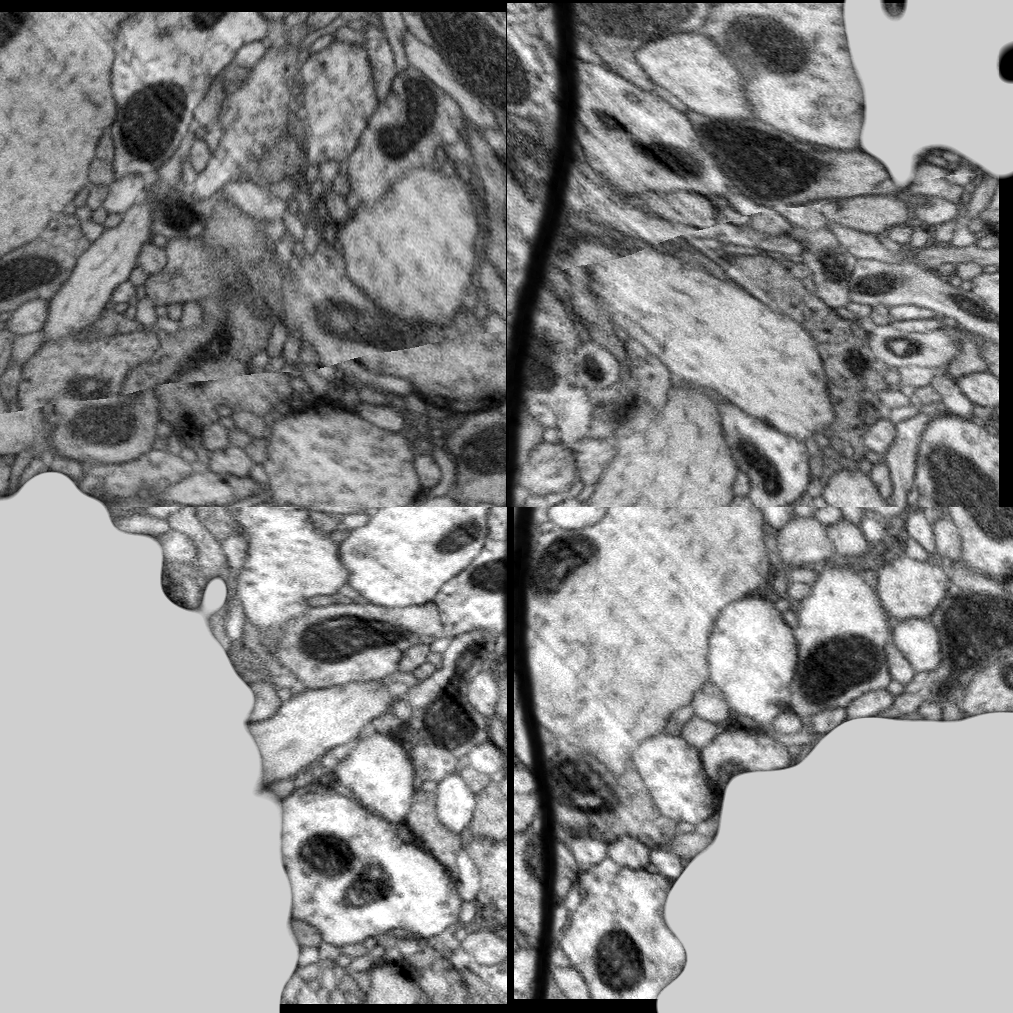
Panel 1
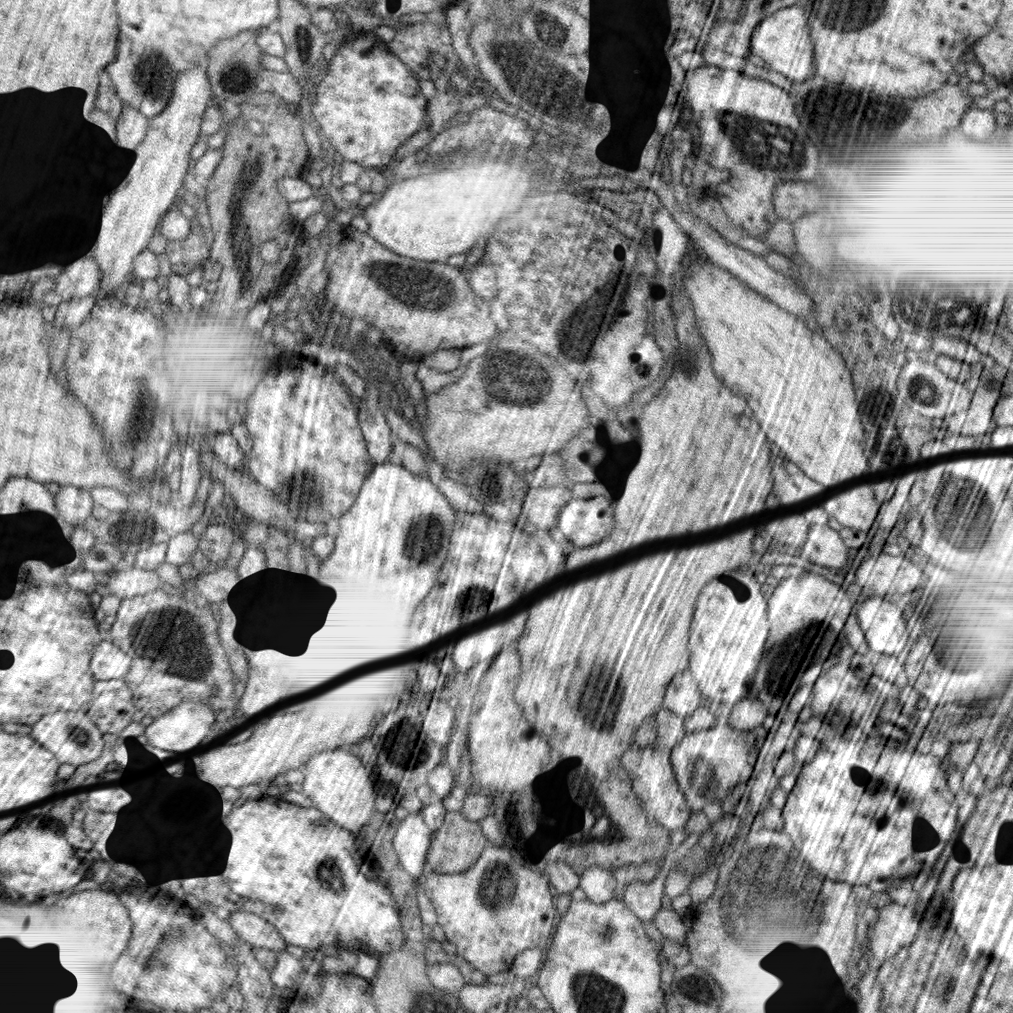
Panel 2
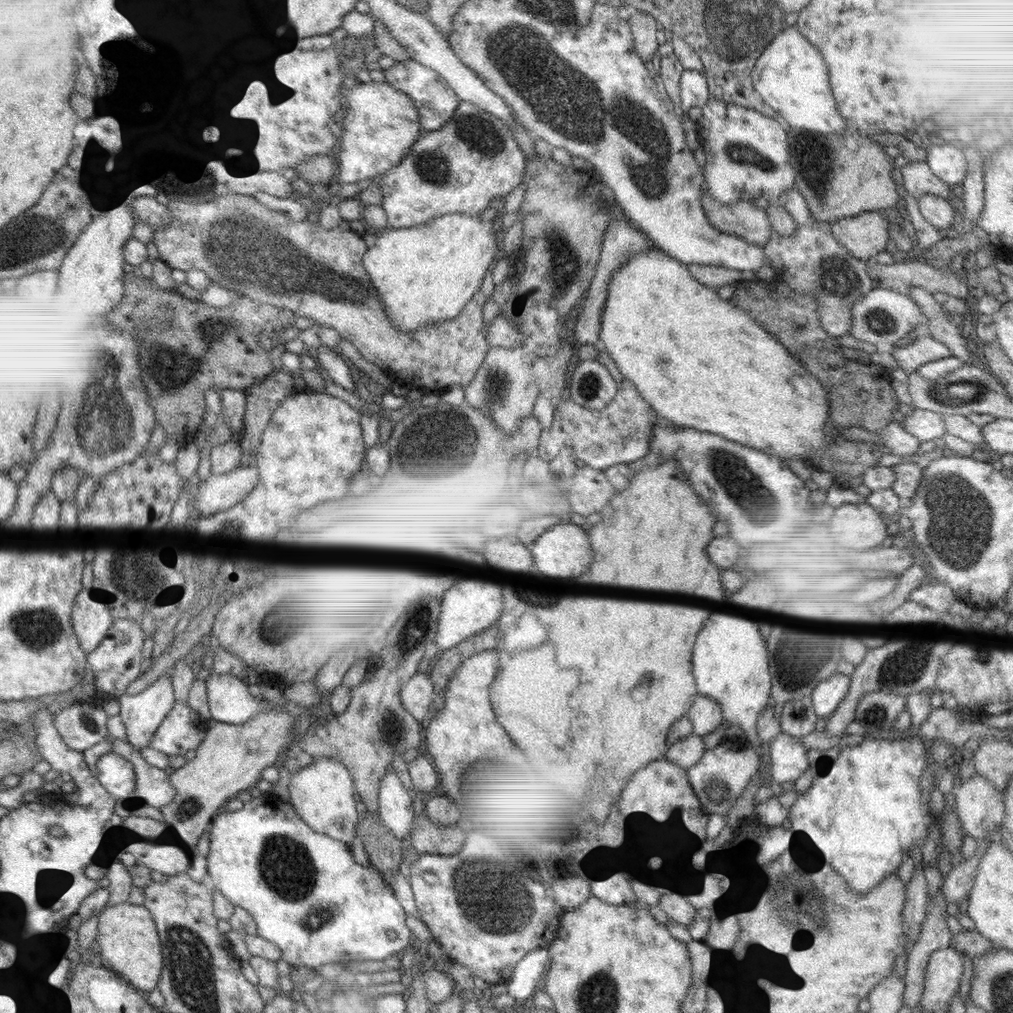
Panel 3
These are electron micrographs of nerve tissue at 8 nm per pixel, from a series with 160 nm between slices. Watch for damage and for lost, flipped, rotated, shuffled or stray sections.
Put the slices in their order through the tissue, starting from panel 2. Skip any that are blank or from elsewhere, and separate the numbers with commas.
2, 1, 3

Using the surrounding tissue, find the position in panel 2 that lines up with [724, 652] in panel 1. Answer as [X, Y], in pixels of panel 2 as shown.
[702, 628]

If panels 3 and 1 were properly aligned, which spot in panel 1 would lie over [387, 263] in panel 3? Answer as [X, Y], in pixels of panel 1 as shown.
[356, 272]

